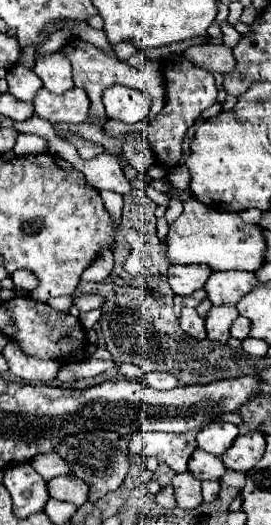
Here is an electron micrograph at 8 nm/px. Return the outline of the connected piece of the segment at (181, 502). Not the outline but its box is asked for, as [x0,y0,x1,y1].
[172,471,202,509]

